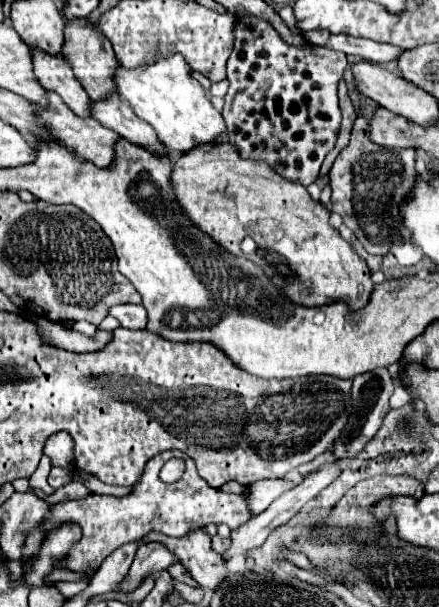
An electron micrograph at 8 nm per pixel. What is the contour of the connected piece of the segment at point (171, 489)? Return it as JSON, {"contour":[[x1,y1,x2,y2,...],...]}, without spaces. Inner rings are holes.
{"contour":[[163,451,151,457,139,475,139,481,133,485,133,491,125,497,115,497,115,495,89,495,85,499,75,499,75,501,63,501,53,505,51,517,43,523,43,529,35,529,31,537,27,537,27,549,23,551,23,561,29,559,41,545,47,529,51,525,57,525,59,521,75,521,83,529,83,537,75,549,71,549,69,557,61,561,57,567,67,567,73,571,89,571,97,569,107,555,111,555,119,545,127,541,135,541,135,537,143,537,151,531,159,531,169,537,185,537,189,531,199,529,209,523,225,523,231,529,239,529,245,525,253,513,249,511,249,503,245,495,235,495,235,493,223,493,221,489,213,489,207,485,205,479,199,477,195,461,187,457,183,451],[171,457,181,457,185,461,185,473,179,481,165,485,159,479,161,467,171,459]]}

